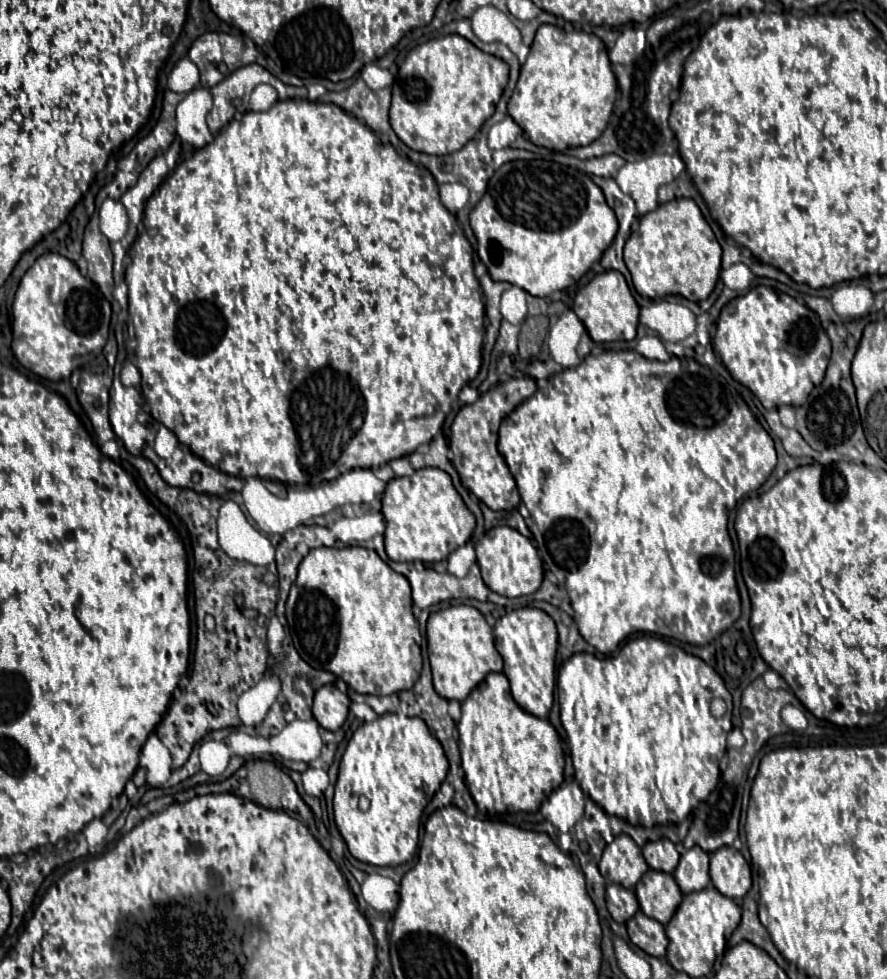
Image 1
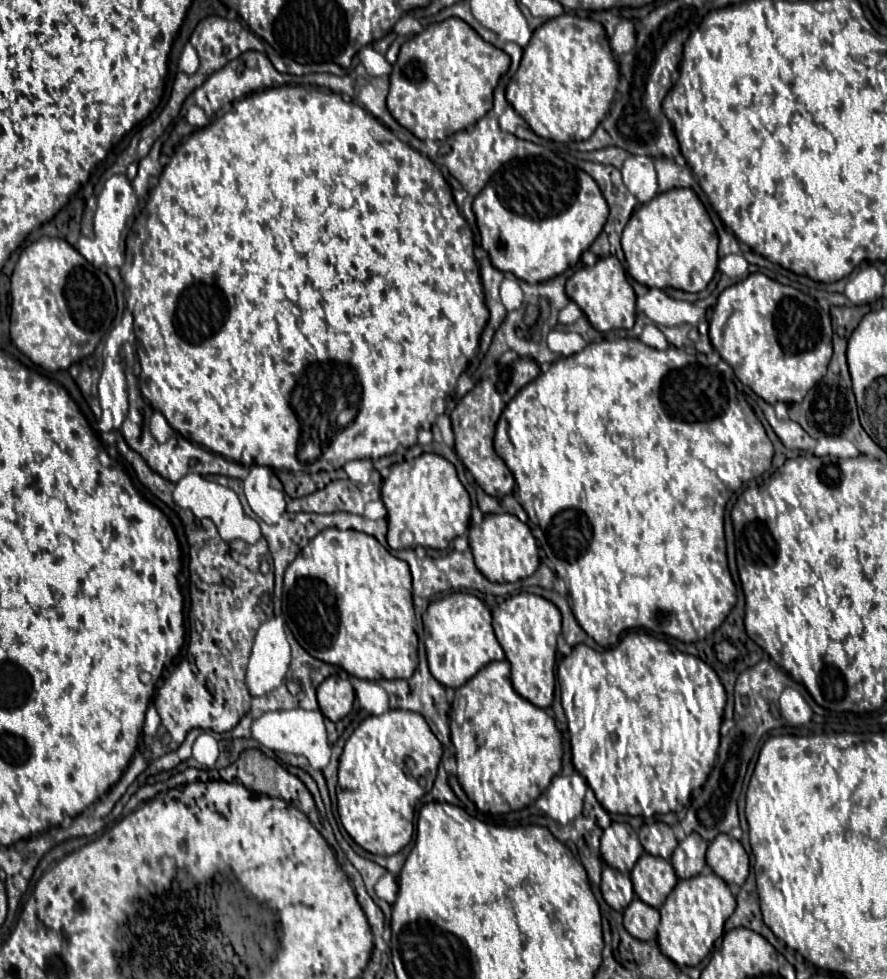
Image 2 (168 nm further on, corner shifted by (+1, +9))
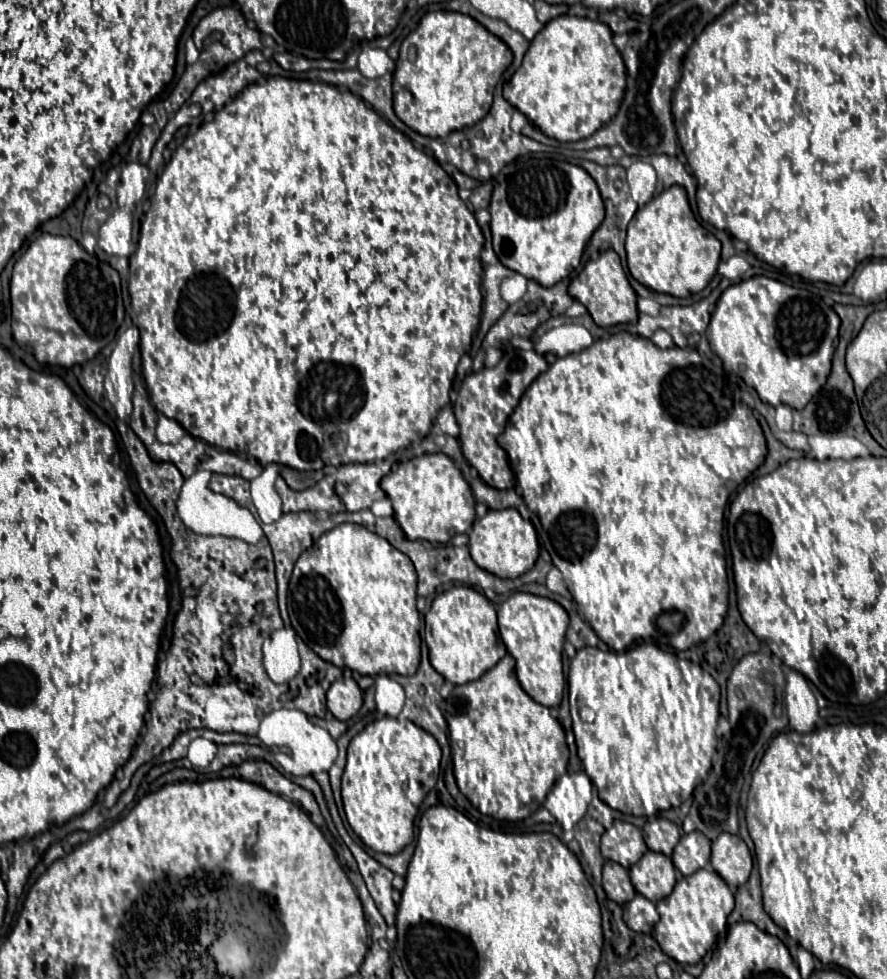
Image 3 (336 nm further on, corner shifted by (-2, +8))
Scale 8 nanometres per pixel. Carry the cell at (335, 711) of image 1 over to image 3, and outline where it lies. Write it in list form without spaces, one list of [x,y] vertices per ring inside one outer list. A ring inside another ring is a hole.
[[[341,677],[327,691],[327,709],[339,721],[351,719],[363,705],[363,691],[353,677]]]

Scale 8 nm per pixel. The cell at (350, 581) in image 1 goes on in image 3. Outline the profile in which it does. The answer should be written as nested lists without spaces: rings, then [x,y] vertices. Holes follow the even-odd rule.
[[[343,523],[323,533],[295,563],[289,597],[289,619],[295,633],[311,647],[323,661],[337,667],[349,667],[361,675],[413,675],[419,667],[419,621],[417,611],[417,575],[411,559],[397,551],[387,539],[355,525]]]

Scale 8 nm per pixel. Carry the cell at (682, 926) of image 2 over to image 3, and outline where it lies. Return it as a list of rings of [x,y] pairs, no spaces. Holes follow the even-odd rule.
[[[703,867],[689,877],[681,877],[673,893],[657,903],[659,921],[653,927],[653,937],[663,953],[677,963],[699,963],[717,941],[717,935],[727,927],[727,915],[733,911],[733,905],[733,893],[729,891],[727,883],[711,867]]]

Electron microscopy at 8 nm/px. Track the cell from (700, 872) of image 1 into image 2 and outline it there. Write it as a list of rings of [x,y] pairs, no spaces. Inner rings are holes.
[[[696,832],[688,834],[686,840],[682,840],[678,844],[678,848],[674,850],[674,854],[670,858],[670,864],[674,866],[678,878],[686,880],[686,878],[702,872],[702,868],[706,866],[706,860],[704,860],[706,846],[708,846],[708,842],[702,840]]]

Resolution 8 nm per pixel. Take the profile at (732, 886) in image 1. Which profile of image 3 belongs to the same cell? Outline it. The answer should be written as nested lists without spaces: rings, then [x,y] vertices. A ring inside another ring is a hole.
[[[721,833],[721,837],[713,841],[711,865],[725,879],[725,883],[735,889],[749,879],[753,858],[739,835]]]

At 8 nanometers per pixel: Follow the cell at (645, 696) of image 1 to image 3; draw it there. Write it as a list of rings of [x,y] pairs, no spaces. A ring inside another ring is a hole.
[[[651,643],[627,649],[621,655],[617,651],[583,647],[569,665],[567,685],[571,691],[569,705],[577,753],[583,761],[585,773],[599,791],[599,799],[611,809],[641,817],[655,817],[659,811],[679,807],[687,801],[695,785],[707,777],[717,745],[715,729],[719,719],[719,685],[701,666],[677,655],[675,657],[669,651],[661,651]]]

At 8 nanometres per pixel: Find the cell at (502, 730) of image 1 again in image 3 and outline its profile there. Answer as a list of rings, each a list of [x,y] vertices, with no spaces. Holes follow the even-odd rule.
[[[505,655],[477,681],[455,685],[453,693],[447,697],[445,721],[449,727],[453,769],[459,791],[483,815],[495,817],[499,821],[521,821],[529,817],[543,805],[553,783],[567,771],[569,749],[565,743],[563,727],[547,707],[533,701],[521,689],[515,675],[515,661],[511,655]]]

